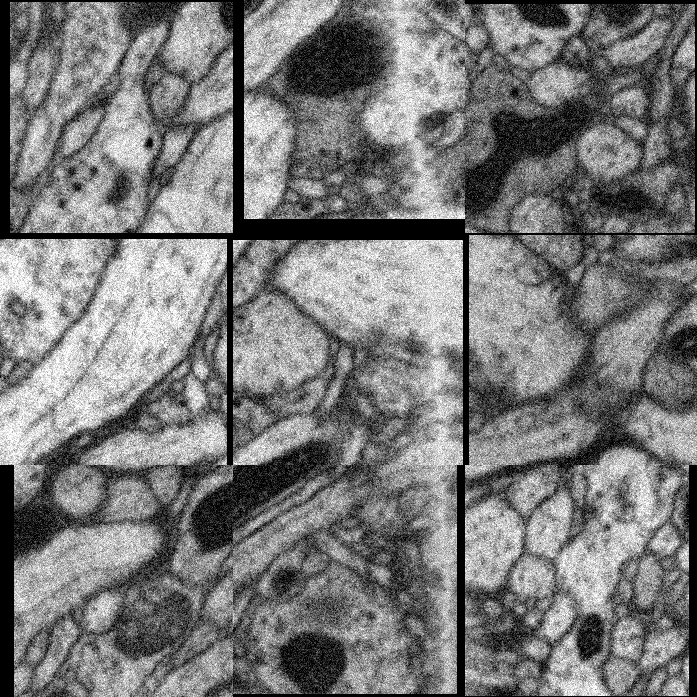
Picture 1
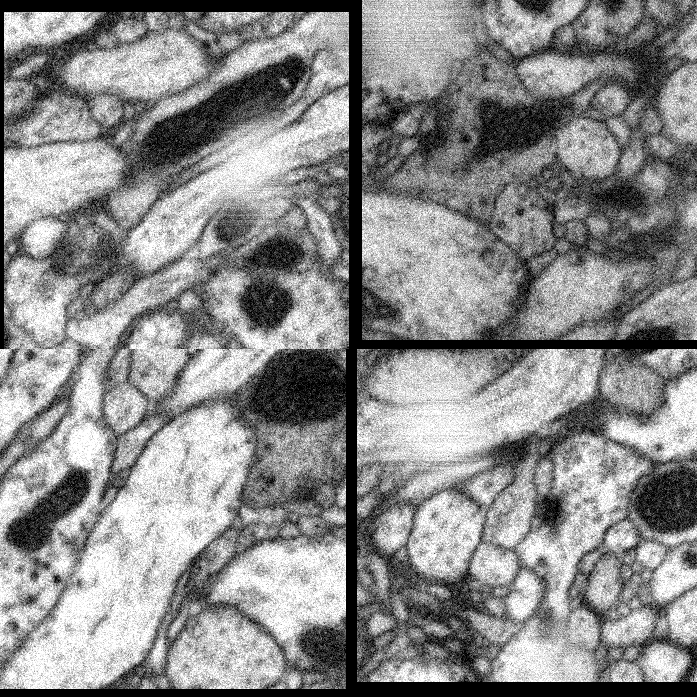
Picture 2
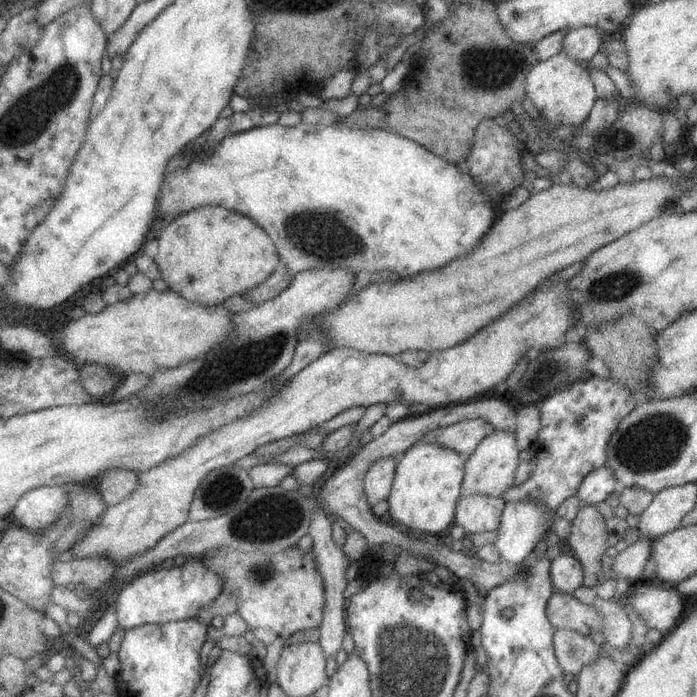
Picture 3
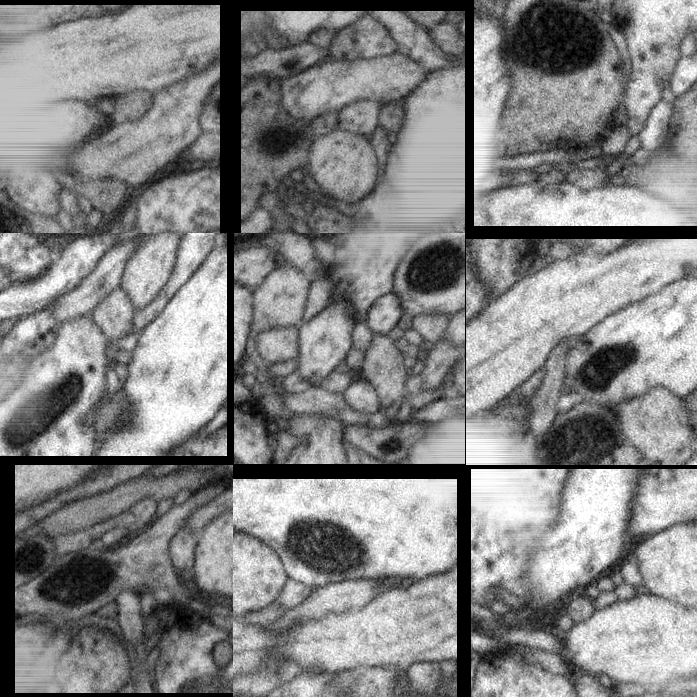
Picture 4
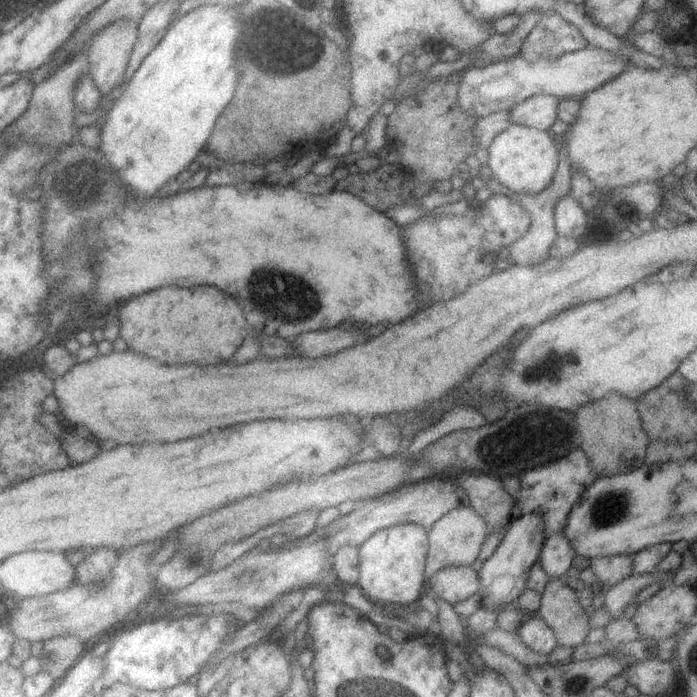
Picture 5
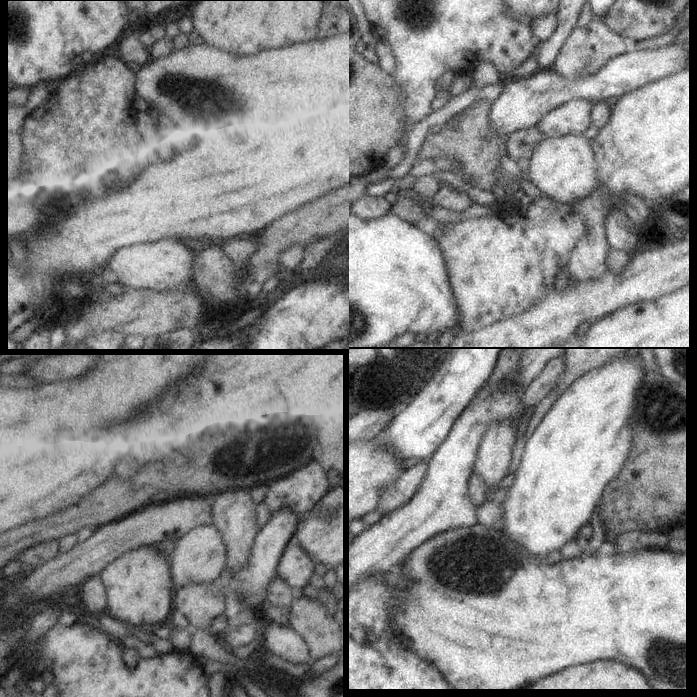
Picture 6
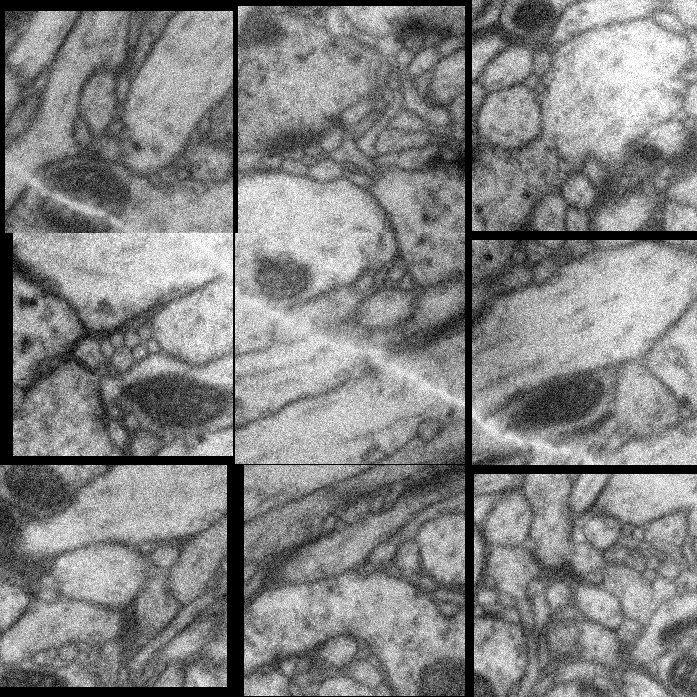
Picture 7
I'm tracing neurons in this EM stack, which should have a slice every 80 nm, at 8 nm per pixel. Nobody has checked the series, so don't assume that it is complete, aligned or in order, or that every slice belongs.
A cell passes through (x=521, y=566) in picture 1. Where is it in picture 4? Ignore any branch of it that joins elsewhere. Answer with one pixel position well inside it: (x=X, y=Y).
(x=278, y=344)

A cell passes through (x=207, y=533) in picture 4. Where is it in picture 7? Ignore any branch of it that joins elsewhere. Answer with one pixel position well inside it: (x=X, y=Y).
(x=452, y=547)

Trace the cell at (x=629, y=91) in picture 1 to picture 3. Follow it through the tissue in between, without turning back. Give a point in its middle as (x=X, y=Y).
(x=581, y=44)

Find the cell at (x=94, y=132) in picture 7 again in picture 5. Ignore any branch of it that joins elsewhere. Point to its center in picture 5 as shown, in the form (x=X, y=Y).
(x=110, y=51)

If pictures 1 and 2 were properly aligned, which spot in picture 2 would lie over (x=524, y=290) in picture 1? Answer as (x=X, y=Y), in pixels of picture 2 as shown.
(x=492, y=278)

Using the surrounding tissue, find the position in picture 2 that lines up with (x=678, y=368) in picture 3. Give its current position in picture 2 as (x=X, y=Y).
(x=696, y=424)

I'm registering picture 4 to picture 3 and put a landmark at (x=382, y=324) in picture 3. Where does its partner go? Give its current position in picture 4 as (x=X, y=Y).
(x=392, y=636)

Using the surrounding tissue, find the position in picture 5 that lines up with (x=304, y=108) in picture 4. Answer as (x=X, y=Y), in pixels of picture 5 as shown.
(x=487, y=101)

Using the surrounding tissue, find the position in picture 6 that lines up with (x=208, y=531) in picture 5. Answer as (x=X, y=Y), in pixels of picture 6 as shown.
(x=313, y=212)

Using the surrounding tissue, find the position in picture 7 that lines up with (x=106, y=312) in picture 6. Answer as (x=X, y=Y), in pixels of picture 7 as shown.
(x=42, y=624)

